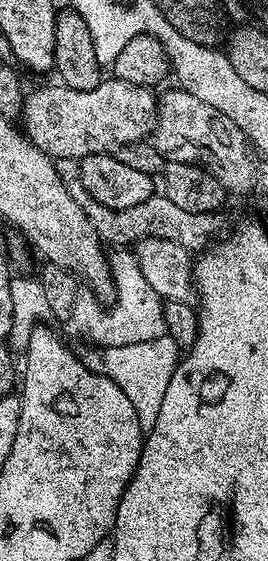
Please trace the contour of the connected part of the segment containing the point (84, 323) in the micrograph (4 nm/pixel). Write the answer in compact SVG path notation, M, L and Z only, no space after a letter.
M118 249L109 256L110 276L114 278L112 296L115 303L110 311L98 308L99 296L94 293L79 293L74 302L74 315L78 319L78 331L87 339L87 344L96 347L112 345L136 345L140 341L152 341L166 334L163 299L148 285L144 273L140 273L140 265L136 261L133 250Z

